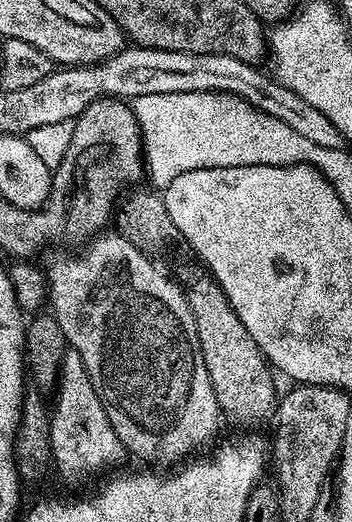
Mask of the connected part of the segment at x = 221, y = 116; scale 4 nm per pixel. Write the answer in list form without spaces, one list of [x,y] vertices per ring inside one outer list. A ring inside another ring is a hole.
[[[230,93],[139,95],[132,98],[131,108],[141,128],[143,169],[157,191],[164,191],[171,179],[183,175],[183,171],[252,165],[283,167],[298,160],[293,145],[309,145],[309,140],[291,131],[287,123],[279,123],[279,119]],[[273,133],[282,133],[282,142]]]

